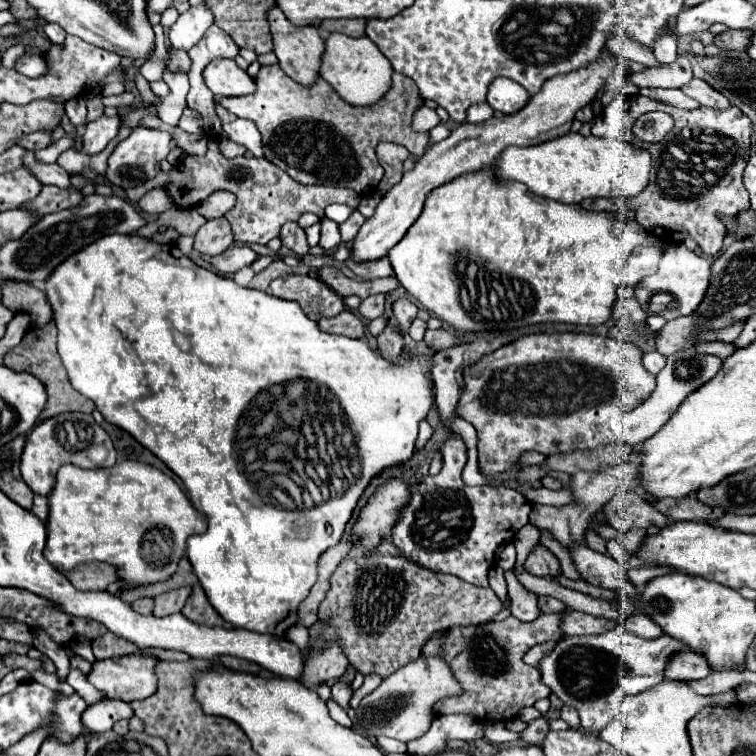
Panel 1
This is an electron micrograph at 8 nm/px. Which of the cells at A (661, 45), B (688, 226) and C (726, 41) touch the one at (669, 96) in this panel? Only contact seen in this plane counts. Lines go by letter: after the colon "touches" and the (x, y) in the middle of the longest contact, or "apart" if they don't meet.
A: apart
B: touches (685, 108)
C: apart

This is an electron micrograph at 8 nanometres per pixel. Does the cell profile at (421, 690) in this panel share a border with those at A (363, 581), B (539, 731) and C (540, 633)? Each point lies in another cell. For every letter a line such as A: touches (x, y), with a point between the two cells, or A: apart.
A: touches (401, 666)
B: apart
C: touches (454, 675)

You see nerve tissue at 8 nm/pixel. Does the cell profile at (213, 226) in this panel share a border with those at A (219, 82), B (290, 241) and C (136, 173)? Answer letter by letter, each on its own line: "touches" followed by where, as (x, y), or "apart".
A: apart
B: apart
C: apart

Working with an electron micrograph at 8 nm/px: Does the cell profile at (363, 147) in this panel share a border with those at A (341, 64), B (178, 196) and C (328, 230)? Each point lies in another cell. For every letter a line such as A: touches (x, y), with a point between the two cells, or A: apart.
A: touches (352, 104)
B: touches (309, 183)
C: apart

